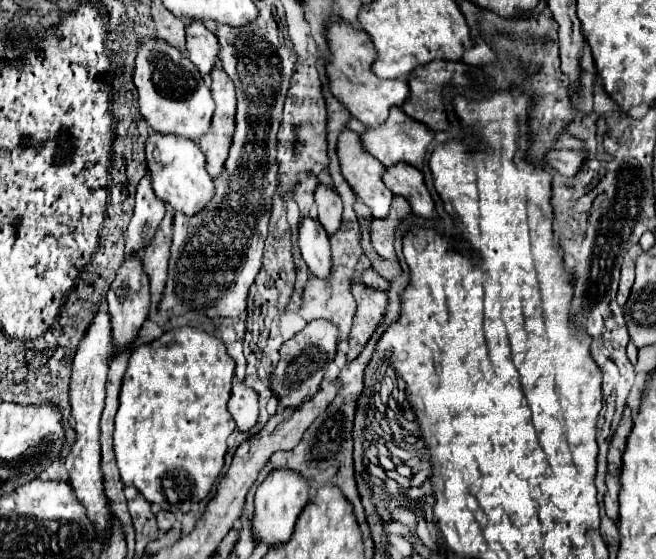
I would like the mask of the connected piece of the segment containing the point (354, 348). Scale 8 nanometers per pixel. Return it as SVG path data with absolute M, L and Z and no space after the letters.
M353 280L351 284L353 284L351 292L357 302L357 312L355 312L355 322L349 336L349 352L347 352L349 362L355 360L359 352L365 348L375 326L383 320L383 312L387 306L385 292L369 288L359 280Z

